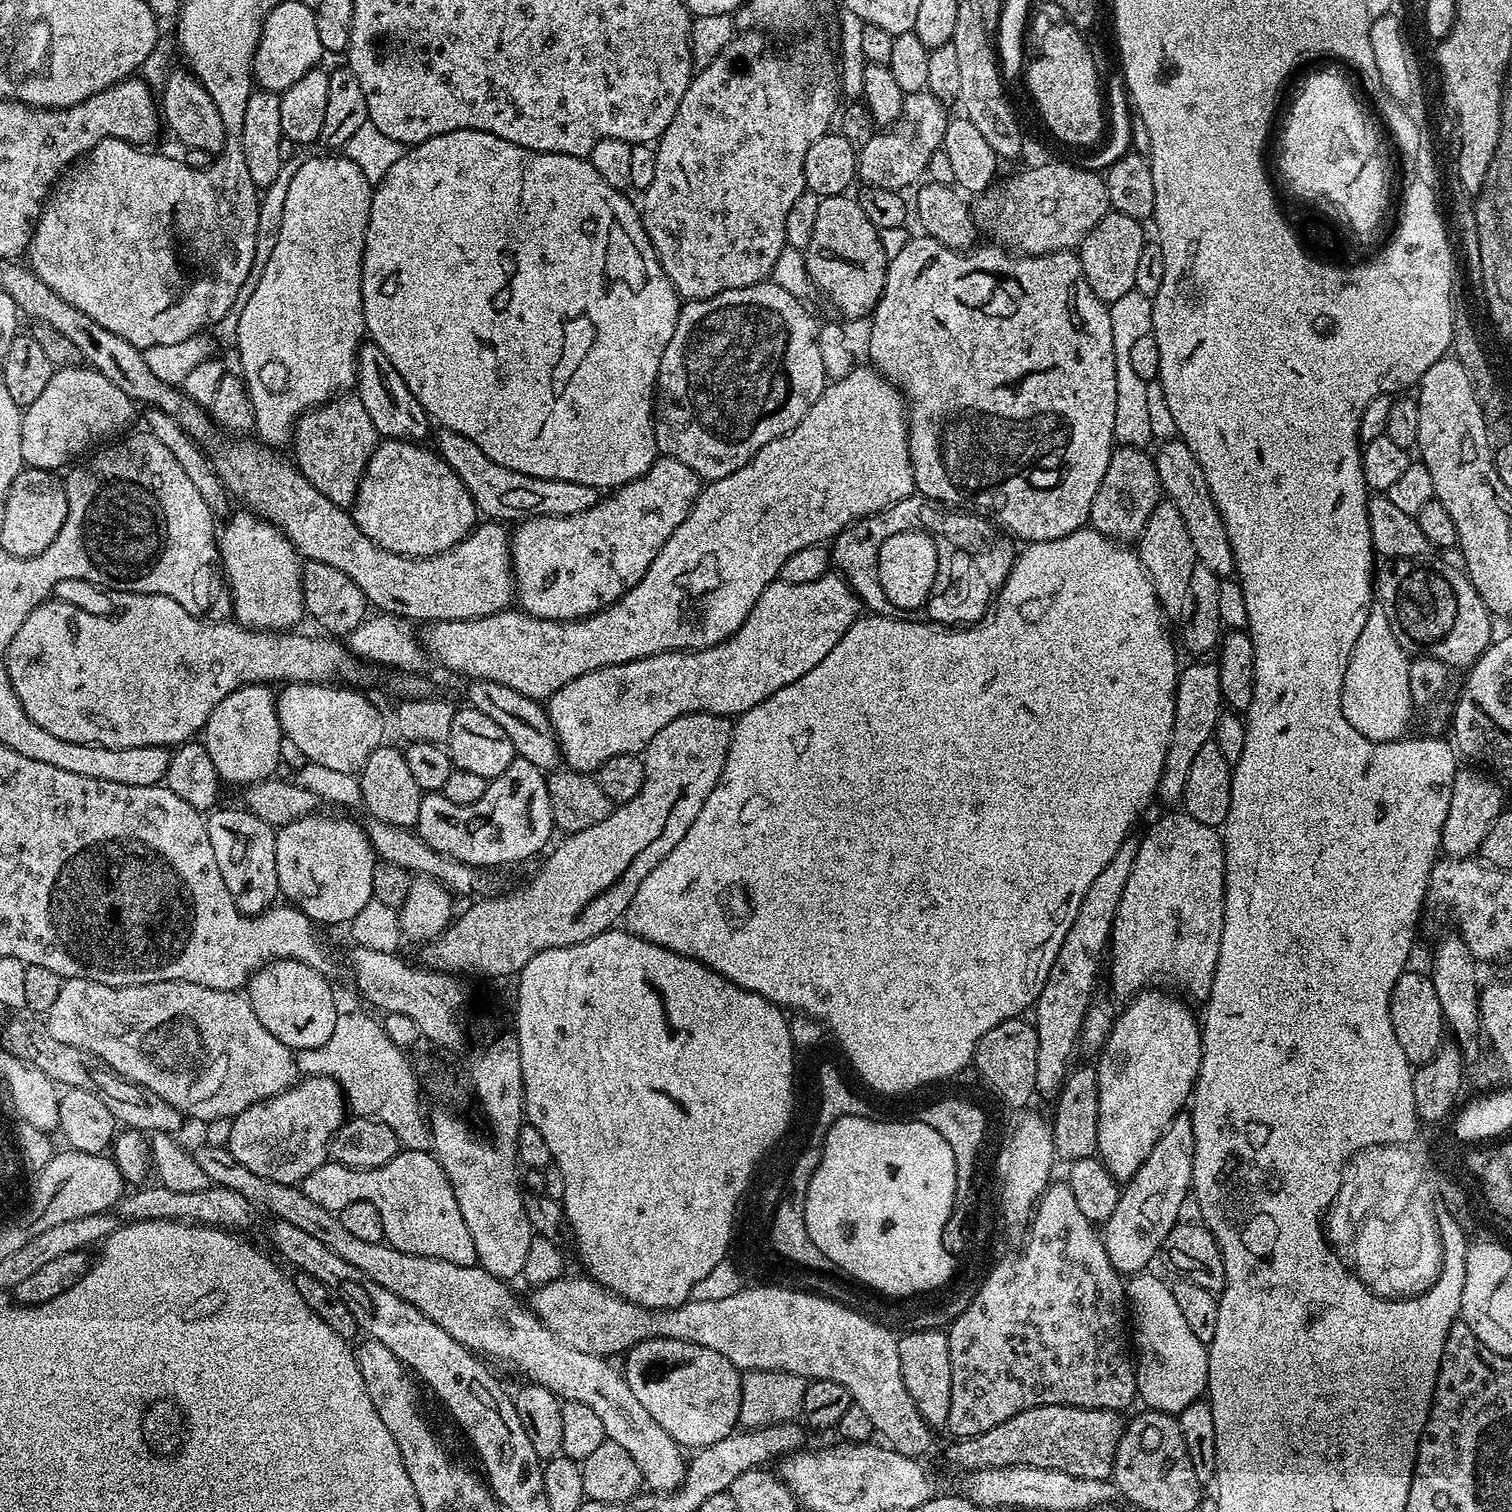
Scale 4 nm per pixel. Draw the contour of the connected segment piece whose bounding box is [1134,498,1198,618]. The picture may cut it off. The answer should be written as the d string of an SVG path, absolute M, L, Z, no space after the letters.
M1166 498L1154 506L1146 526L1139 534L1134 551L1140 557L1146 574L1152 579L1160 607L1169 617L1179 617L1190 587L1190 574L1198 561L1194 554L1194 542L1190 542L1190 533L1186 530L1186 522L1182 522L1182 514L1178 514L1178 506Z

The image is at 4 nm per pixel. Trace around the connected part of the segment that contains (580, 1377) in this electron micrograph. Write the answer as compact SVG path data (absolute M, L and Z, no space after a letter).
M205 1143L200 1149L195 1149L194 1155L198 1166L202 1166L202 1170L206 1170L208 1179L213 1185L238 1190L238 1194L245 1196L257 1209L265 1208L270 1214L269 1217L282 1222L290 1222L290 1226L298 1226L298 1230L312 1235L313 1238L320 1239L324 1245L330 1246L330 1250L334 1250L334 1254L338 1254L338 1258L346 1258L346 1262L350 1262L350 1266L358 1266L358 1270L362 1270L362 1274L366 1274L366 1278L378 1282L378 1286L386 1286L386 1290L390 1290L390 1294L398 1294L398 1298L410 1302L410 1306L418 1306L418 1310L422 1310L422 1314L426 1314L426 1318L438 1322L438 1326L442 1326L442 1330L446 1330L446 1334L450 1334L450 1338L454 1338L462 1346L466 1346L472 1352L487 1359L492 1358L508 1364L524 1374L527 1381L546 1386L563 1401L585 1403L601 1420L605 1439L616 1442L622 1450L626 1450L630 1454L630 1458L634 1458L639 1473L643 1476L643 1485L649 1491L672 1492L682 1483L687 1468L687 1459L686 1456L683 1456L685 1453L681 1445L672 1439L670 1434L667 1434L666 1430L647 1413L642 1402L639 1402L634 1392L630 1390L628 1380L625 1379L623 1373L617 1367L616 1369L612 1368L607 1359L574 1350L562 1343L557 1336L550 1334L548 1327L532 1313L531 1307L525 1301L523 1304L508 1289L511 1287L505 1281L494 1278L485 1268L479 1266L467 1268L466 1266L458 1266L454 1262L435 1260L429 1256L406 1254L402 1250L393 1248L387 1242L382 1244L365 1242L343 1228L337 1213L322 1210L322 1206L318 1206L310 1198L306 1198L303 1187L283 1184L282 1182L270 1182L270 1178L258 1178L258 1174L254 1174L254 1170L242 1166L242 1162L238 1162L238 1158L234 1158L234 1154L230 1154L227 1147L219 1148Z

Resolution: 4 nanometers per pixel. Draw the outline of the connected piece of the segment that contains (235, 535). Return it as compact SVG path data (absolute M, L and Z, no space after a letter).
M251 510L239 511L218 532L220 563L232 589L235 623L261 630L291 629L306 616L300 577L302 557L271 522L261 520Z

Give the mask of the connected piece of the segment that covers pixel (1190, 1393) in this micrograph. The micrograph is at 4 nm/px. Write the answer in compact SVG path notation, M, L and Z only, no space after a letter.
M1148 1270L1137 1272L1129 1275L1126 1280L1126 1300L1130 1305L1130 1320L1134 1325L1136 1390L1139 1399L1144 1399L1145 1409L1178 1414L1205 1395L1208 1387L1208 1345L1198 1342L1198 1338L1190 1330L1190 1325L1185 1322L1178 1302L1174 1302L1169 1281L1159 1280L1150 1273Z

